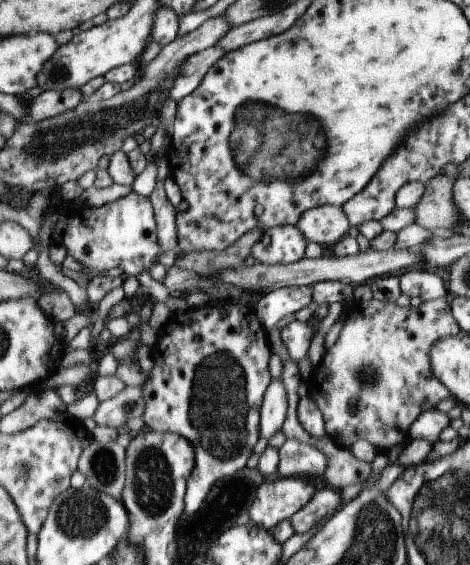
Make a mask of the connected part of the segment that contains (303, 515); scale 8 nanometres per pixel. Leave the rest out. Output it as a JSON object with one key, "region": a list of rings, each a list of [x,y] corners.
{"region":[[[323,488],[315,493],[307,506],[298,510],[290,518],[295,534],[303,534],[315,528],[322,518],[335,514],[342,505],[342,490],[339,488]]]}

